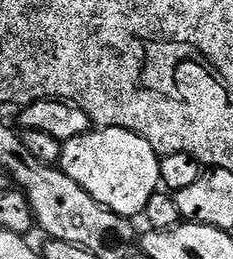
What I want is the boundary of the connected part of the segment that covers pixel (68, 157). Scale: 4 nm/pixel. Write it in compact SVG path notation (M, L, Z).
M99 127L86 131L80 137L65 140L62 144L60 170L68 177L72 177L72 181L76 181L76 185L80 185L84 193L100 201L100 205L104 205L112 213L127 217L141 216L162 182L158 152L152 149L152 145L148 145L148 141L144 141L144 137L119 127Z

